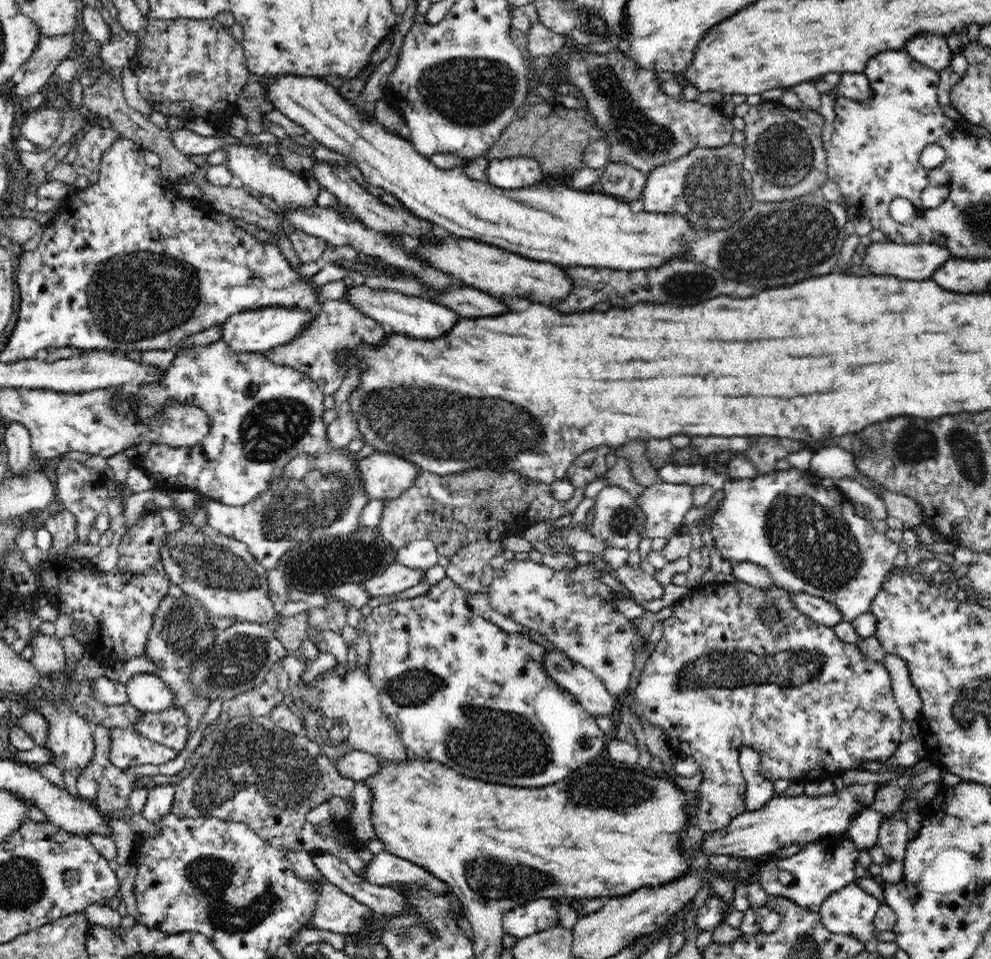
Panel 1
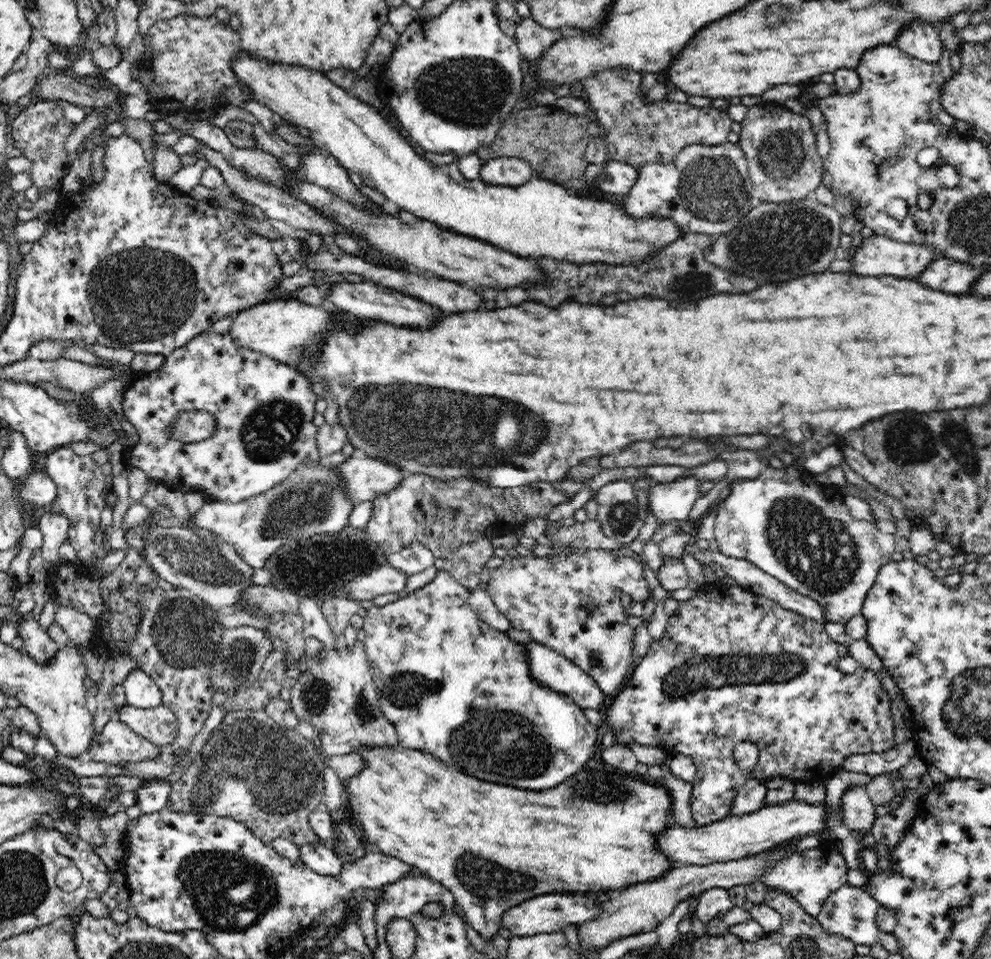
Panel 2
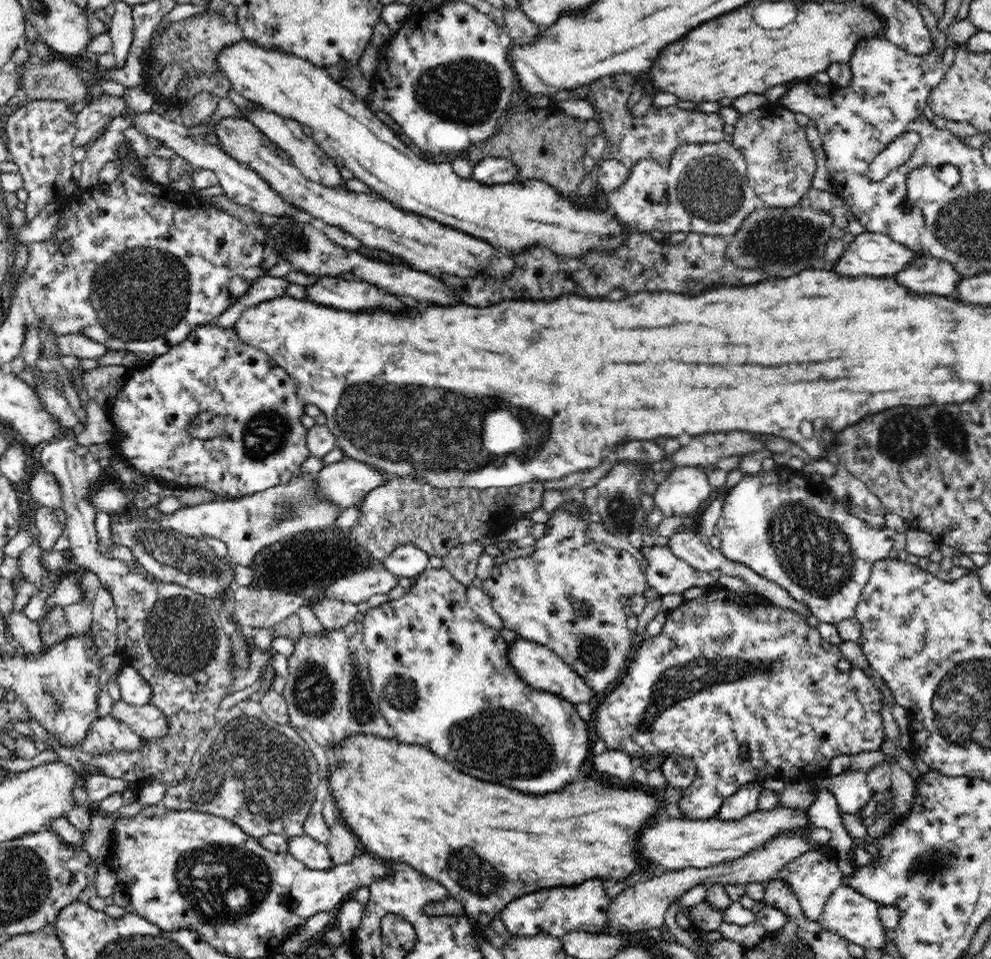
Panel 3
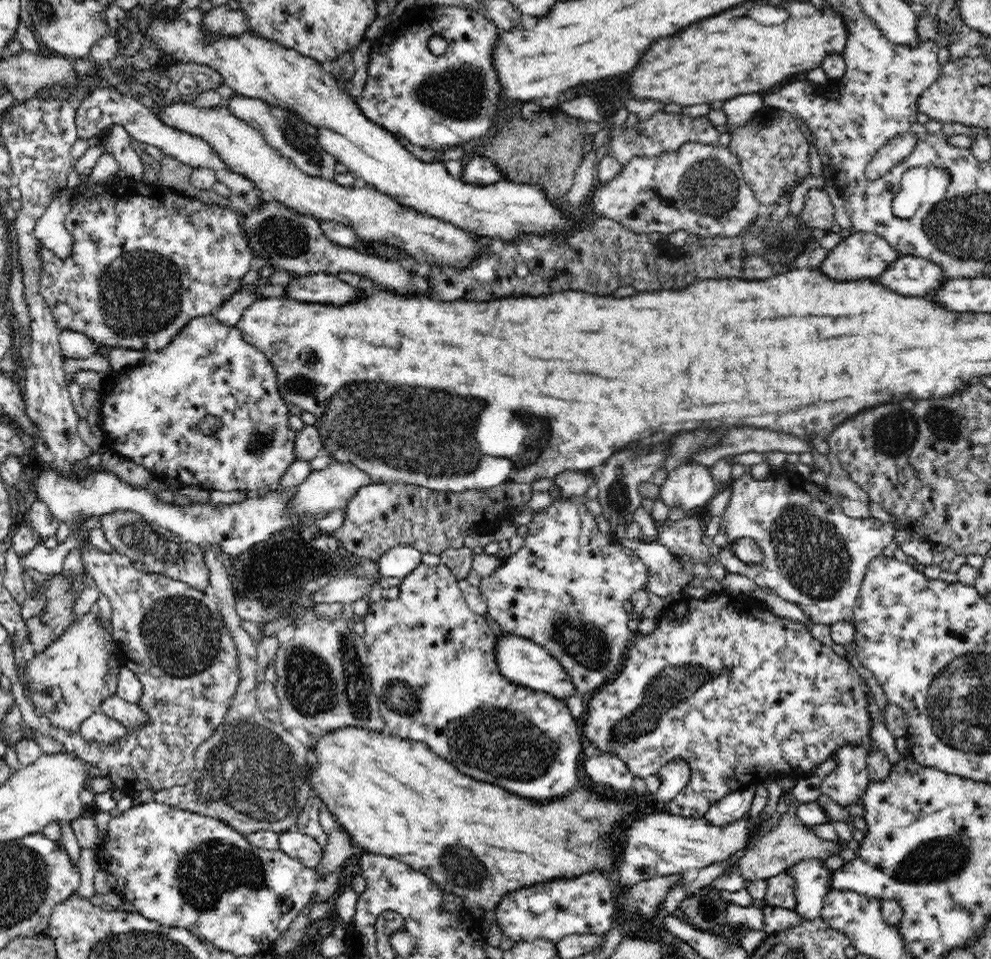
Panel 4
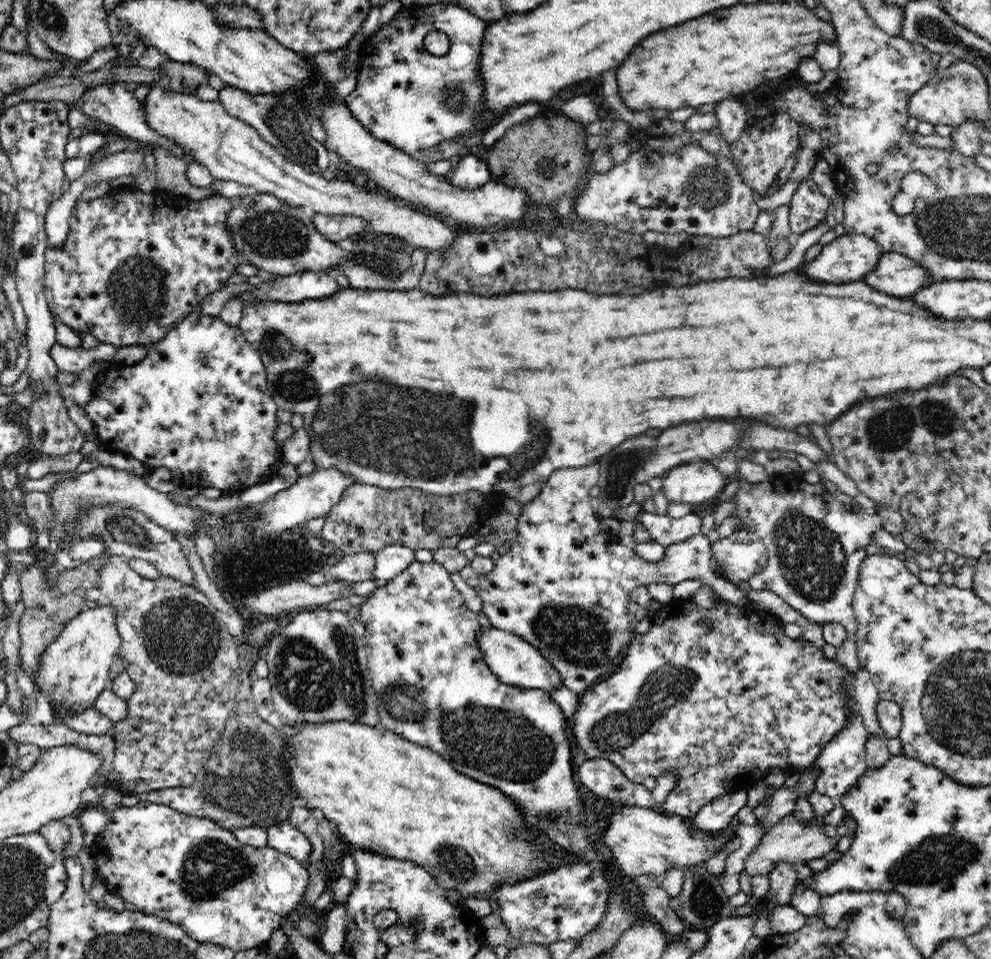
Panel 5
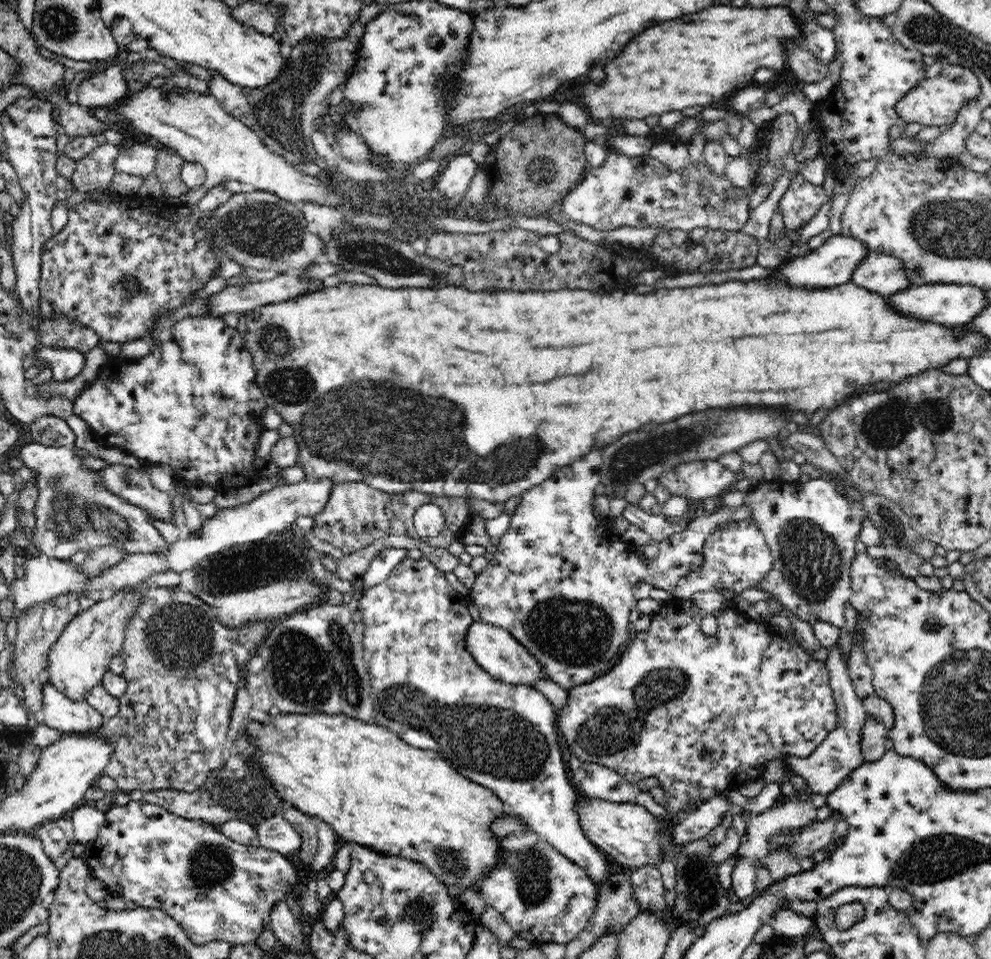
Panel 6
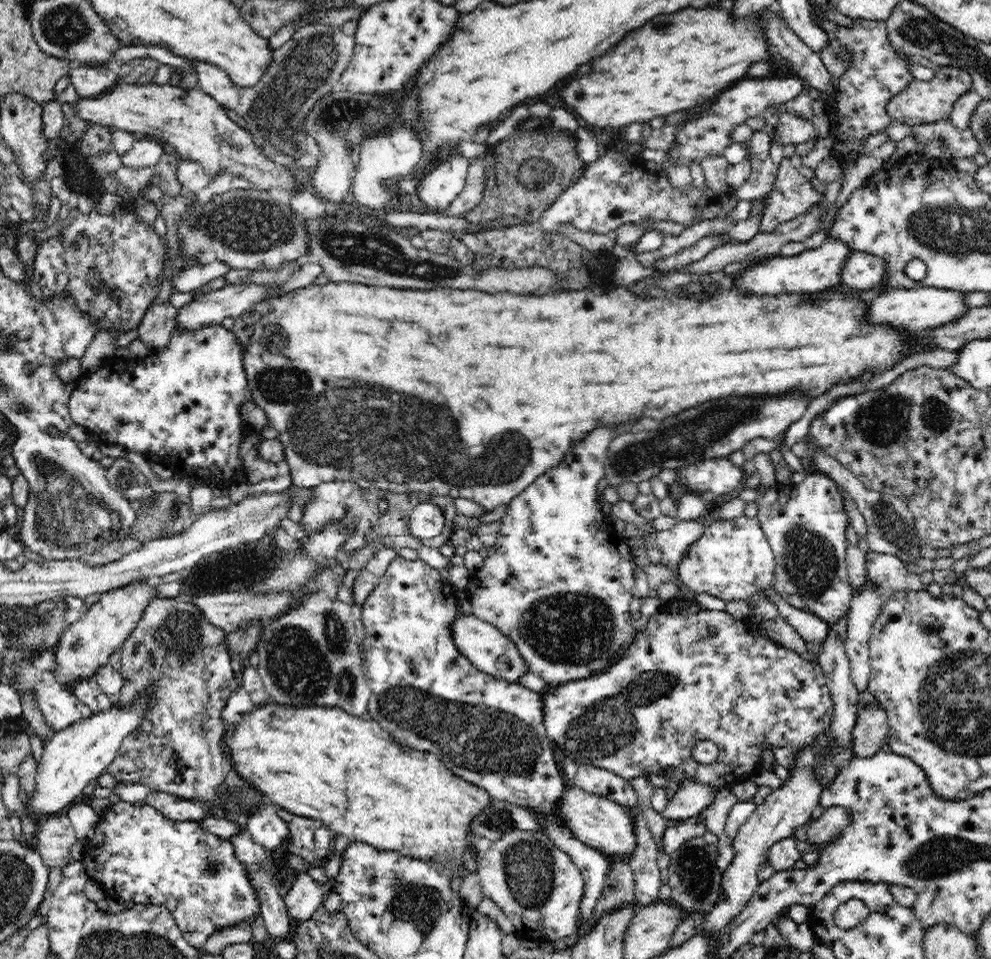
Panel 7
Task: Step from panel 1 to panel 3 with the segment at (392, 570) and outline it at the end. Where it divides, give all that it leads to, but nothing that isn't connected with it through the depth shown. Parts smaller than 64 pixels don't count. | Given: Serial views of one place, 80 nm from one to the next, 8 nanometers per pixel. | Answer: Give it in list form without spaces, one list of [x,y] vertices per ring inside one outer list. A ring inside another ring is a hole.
[[[378,565],[331,582],[324,590],[325,598],[358,605],[374,595],[388,594],[399,578]]]

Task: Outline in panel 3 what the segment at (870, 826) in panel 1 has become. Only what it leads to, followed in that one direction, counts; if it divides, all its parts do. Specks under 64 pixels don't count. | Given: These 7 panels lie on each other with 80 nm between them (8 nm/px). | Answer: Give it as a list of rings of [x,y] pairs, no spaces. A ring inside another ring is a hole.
[[[856,769],[845,770],[842,774],[824,777],[818,788],[829,790],[839,804],[839,809],[854,816],[873,798],[872,789],[868,786],[867,773]]]

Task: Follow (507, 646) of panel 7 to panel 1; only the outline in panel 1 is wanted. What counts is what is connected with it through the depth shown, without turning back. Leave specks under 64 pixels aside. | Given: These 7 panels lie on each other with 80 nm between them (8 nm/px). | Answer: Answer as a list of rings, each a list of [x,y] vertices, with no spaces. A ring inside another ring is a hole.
[[[548,651],[546,671],[554,677],[556,684],[567,689],[583,709],[595,716],[610,717],[618,710],[618,698],[614,698],[606,685],[591,671],[572,660],[561,651]]]

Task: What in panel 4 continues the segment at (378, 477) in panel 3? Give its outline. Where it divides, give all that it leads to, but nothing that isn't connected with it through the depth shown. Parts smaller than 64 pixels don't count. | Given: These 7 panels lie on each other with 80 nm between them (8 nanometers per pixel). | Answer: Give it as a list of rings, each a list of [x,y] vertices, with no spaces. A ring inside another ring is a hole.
[[[333,462],[327,468],[312,473],[296,488],[296,500],[292,500],[292,510],[296,516],[318,516],[320,512],[328,514],[333,510],[344,509],[354,498],[358,488],[370,486],[372,480],[364,471],[360,471],[352,462]]]

